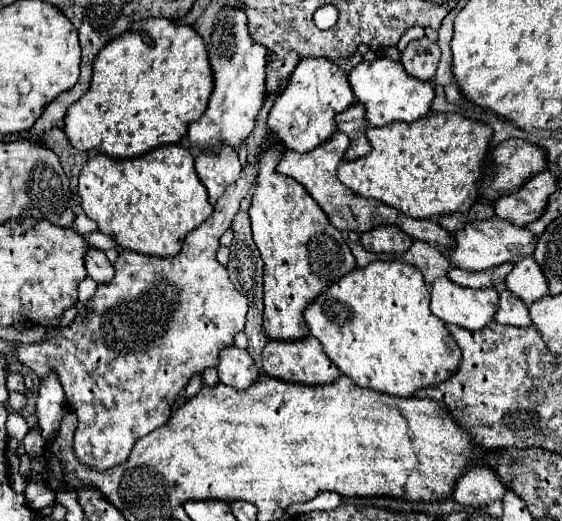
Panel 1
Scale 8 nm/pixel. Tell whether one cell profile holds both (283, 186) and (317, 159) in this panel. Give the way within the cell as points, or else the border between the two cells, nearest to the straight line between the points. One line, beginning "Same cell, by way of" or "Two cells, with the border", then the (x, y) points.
Two cells, with the border (288, 150), (281, 157), (277, 165), (277, 171), (283, 175), (294, 177), (295, 181), (301, 183), (325, 212), (333, 227), (344, 233)

